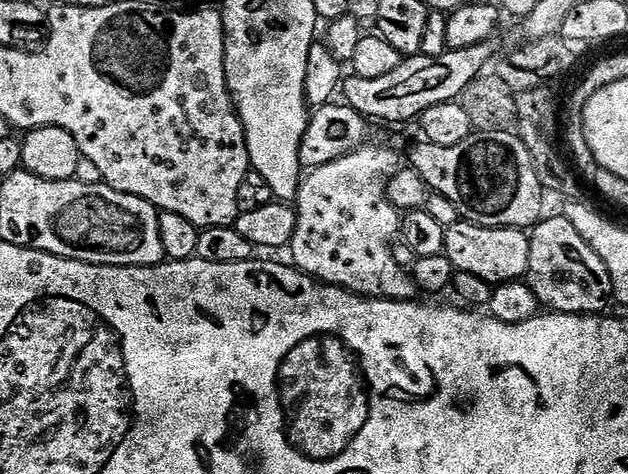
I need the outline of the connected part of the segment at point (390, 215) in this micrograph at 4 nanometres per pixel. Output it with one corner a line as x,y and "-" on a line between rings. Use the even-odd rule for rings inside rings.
369,142
364,147
338,158
321,168
313,168
300,181
300,193
296,195
294,207
296,210
296,233
290,245
292,252
291,263
305,276
311,276
313,280
318,280
322,284
333,284
336,288
345,288
348,292
357,292
359,296
369,298
379,298
382,300
416,300
418,289
416,281
405,269
400,268
398,262
394,260
392,245
397,243
398,237
402,232
402,213
399,208
394,207
388,201
388,183
401,172
402,162
400,156
392,148
375,148
375,143

